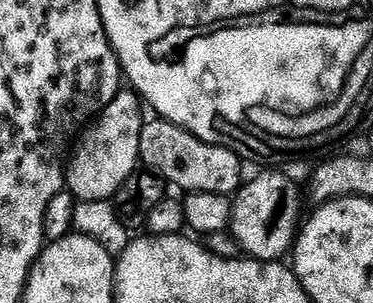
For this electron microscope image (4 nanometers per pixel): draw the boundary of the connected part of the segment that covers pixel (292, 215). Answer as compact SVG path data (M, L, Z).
M266 171L252 180L249 178L236 191L229 230L239 243L241 252L249 258L255 261L280 261L295 244L301 213L300 197L289 177L278 171Z

